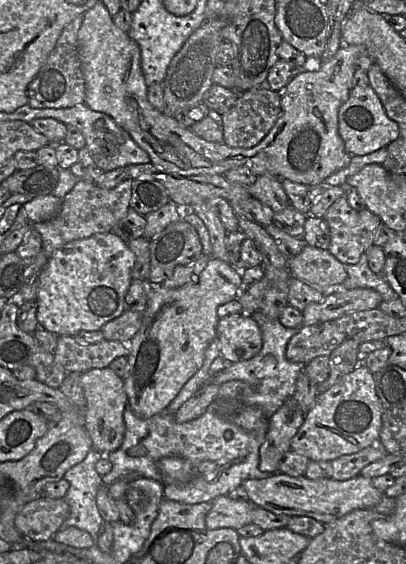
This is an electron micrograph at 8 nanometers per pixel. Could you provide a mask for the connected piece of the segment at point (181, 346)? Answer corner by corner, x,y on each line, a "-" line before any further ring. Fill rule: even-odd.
211,257
196,283
170,289
152,285
138,332
129,342
128,373
123,379
127,404
139,418
150,418
167,408
187,381
202,367
205,350
217,338
217,308
236,299
244,288
241,271
231,263

